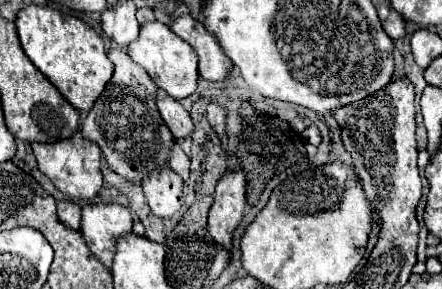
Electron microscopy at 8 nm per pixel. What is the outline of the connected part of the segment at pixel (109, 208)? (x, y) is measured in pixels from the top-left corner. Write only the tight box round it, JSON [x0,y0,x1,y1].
[81,202,131,268]

